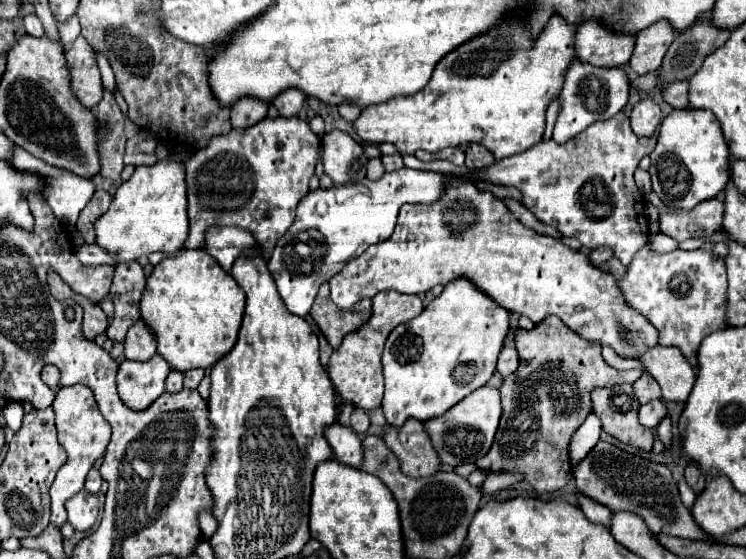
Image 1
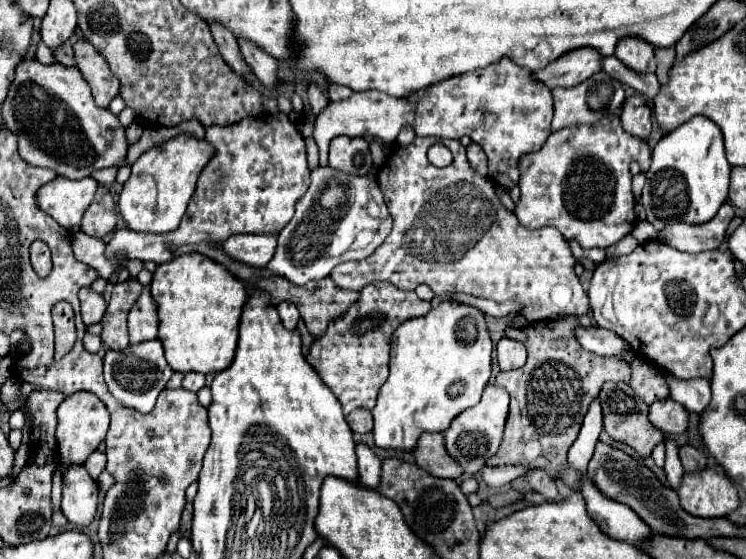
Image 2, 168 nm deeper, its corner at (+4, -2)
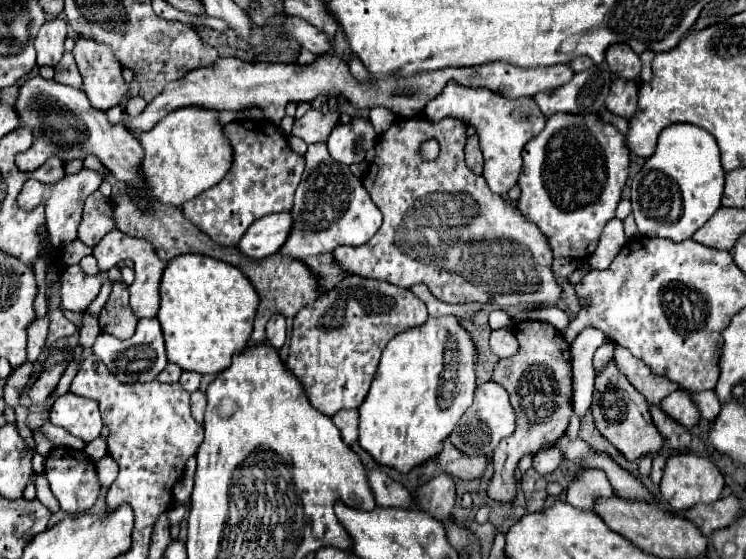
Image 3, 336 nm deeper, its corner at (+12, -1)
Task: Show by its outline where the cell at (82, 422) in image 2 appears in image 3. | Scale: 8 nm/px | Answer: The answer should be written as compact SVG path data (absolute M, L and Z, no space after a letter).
M72 392L62 394L56 398L50 410L50 422L54 426L66 428L70 434L90 442L100 436L102 432L102 418L98 404L88 398L80 398Z

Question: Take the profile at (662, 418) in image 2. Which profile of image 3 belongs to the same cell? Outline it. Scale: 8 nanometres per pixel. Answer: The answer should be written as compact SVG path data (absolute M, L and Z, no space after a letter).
M678 390L678 392L672 392L670 396L666 396L666 400L662 400L660 406L664 408L664 412L668 412L676 422L684 424L686 428L696 426L700 420L698 406L694 404L692 396L684 390Z

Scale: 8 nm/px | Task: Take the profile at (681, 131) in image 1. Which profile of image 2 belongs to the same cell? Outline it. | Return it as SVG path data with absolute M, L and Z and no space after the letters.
M696 115L674 131L666 133L652 151L652 165L646 173L642 205L646 219L656 231L668 223L704 223L716 215L726 201L730 183L730 165L724 153L720 127L708 117Z

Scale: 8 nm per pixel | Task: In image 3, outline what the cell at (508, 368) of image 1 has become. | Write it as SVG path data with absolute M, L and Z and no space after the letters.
M512 328L492 330L490 346L492 346L492 352L494 352L496 356L500 356L500 358L514 356L514 352L518 352L518 340L516 340L514 330L512 330Z

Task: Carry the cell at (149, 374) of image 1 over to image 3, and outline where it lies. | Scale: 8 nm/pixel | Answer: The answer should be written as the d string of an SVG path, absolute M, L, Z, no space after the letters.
M140 318L136 326L136 334L130 340L116 340L116 338L110 338L108 334L100 334L92 346L92 352L98 358L102 358L106 368L112 370L112 374L120 382L150 382L168 364L162 328L156 318Z

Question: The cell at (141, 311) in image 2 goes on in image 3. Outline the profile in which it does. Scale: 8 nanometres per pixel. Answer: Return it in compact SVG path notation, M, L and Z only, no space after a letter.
M112 230L110 234L106 234L100 240L100 244L94 246L94 258L98 260L100 272L107 272L121 260L134 260L135 280L129 286L130 306L138 318L154 318L156 316L158 306L160 306L160 280L162 280L162 272L168 262L158 258L154 246L148 240L138 240L128 234L122 234L120 230Z

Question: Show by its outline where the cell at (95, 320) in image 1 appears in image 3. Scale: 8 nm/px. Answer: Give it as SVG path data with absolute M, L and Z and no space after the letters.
M78 264L68 266L60 278L62 308L72 312L84 312L90 306L90 302L98 296L100 286L102 286L100 274L88 276Z

